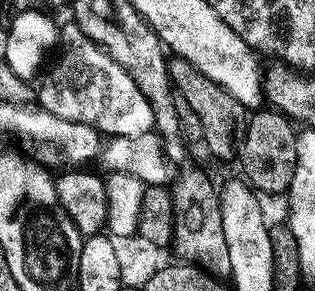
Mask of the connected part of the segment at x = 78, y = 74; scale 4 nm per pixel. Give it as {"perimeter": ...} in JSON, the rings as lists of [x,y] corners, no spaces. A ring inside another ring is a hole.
{"perimeter":[[[68,20],[65,26],[63,23],[59,27],[55,54],[51,59],[52,67],[50,62],[39,79],[40,86],[38,82],[38,104],[43,110],[62,116],[62,120],[74,120],[101,132],[153,133],[152,105],[142,94],[142,88],[134,84],[130,72],[126,72],[122,64],[113,60],[94,44],[94,40],[90,40],[90,36],[86,36],[86,32],[82,32],[82,28],[78,28],[75,20]]]}

